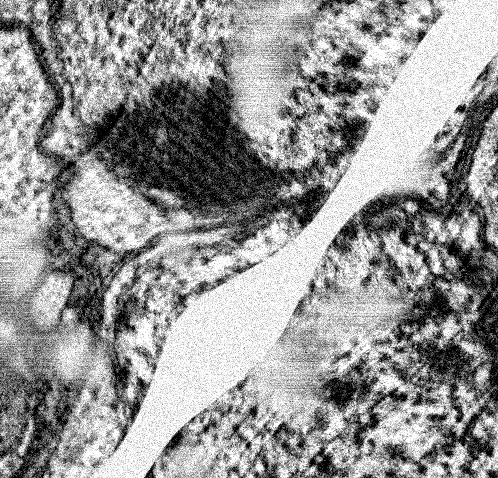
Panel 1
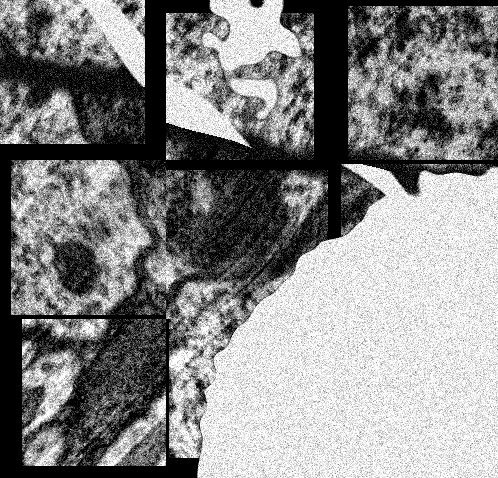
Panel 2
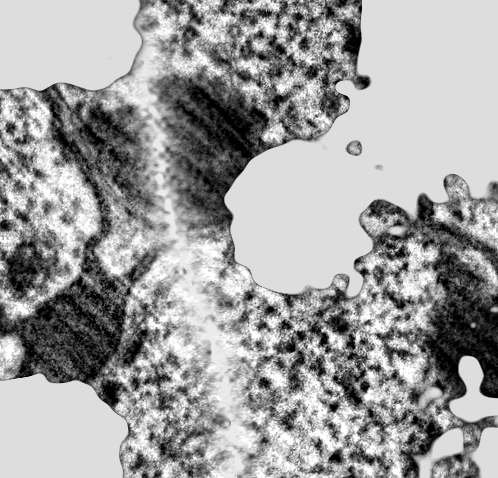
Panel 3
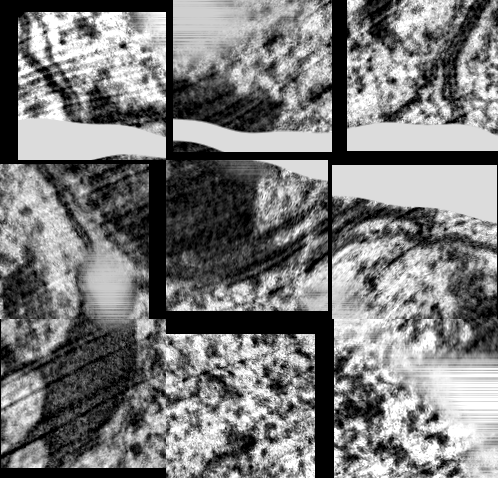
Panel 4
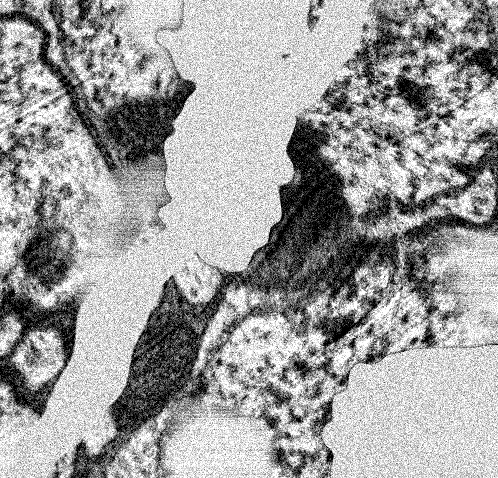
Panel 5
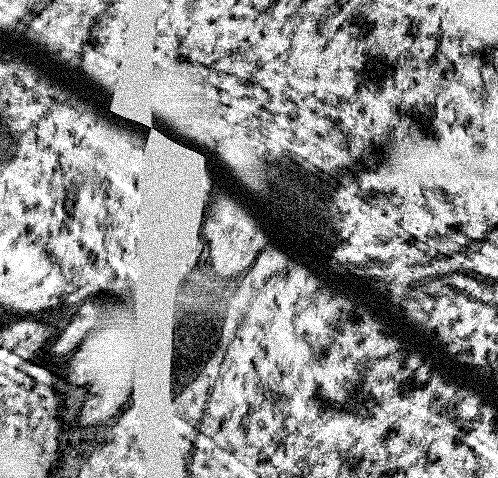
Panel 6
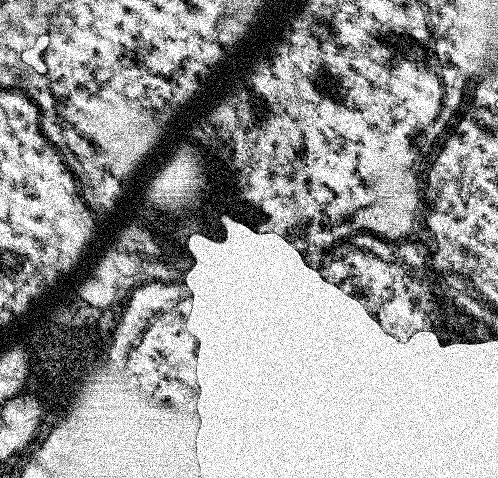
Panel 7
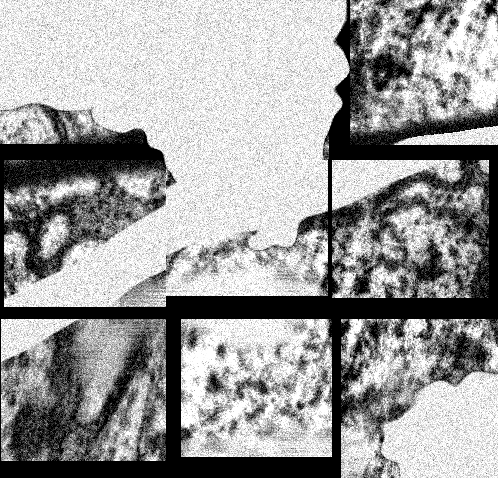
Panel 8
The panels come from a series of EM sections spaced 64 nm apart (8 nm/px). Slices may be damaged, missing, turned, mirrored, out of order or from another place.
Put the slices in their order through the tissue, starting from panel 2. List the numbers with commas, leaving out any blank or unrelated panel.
2, 4, 3, 5, 7, 6, 8, 1

